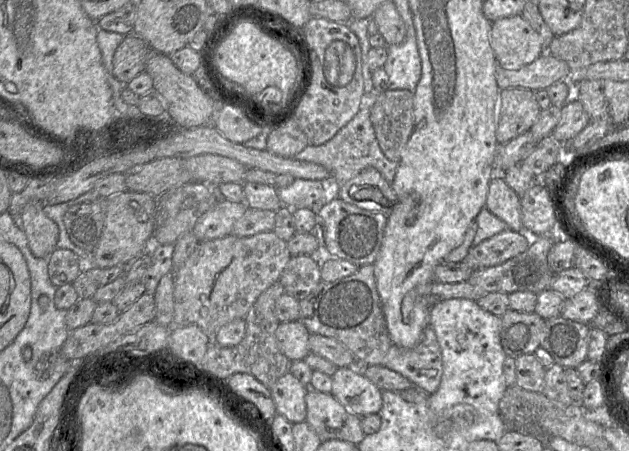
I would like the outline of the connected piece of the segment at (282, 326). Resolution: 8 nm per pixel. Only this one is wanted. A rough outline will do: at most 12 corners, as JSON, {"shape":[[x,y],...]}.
{"shape":[[299,320],[279,323],[280,351],[291,361],[310,354],[310,332]]}

